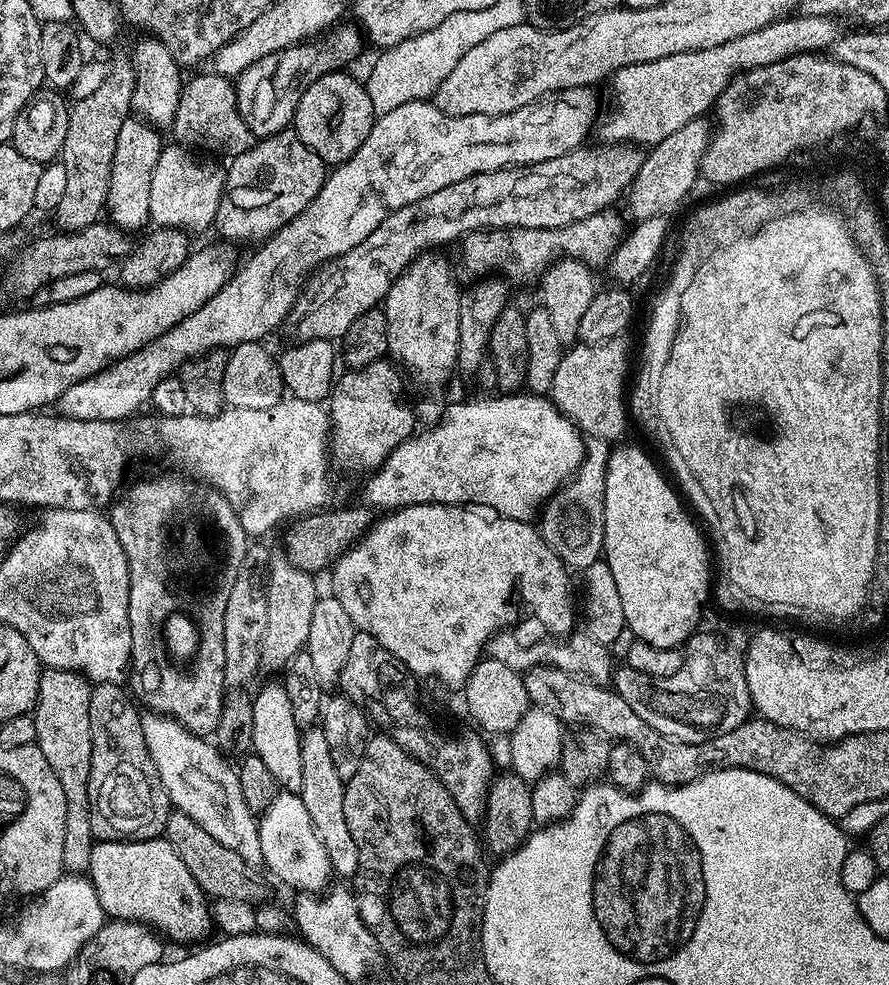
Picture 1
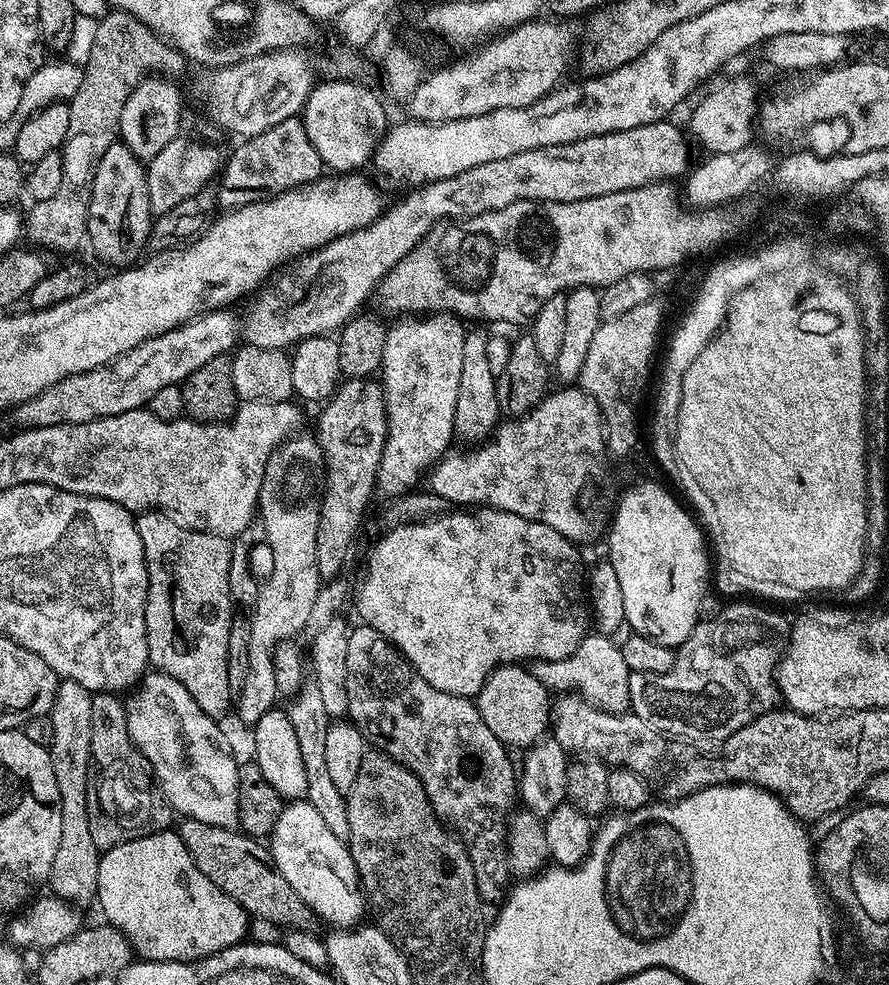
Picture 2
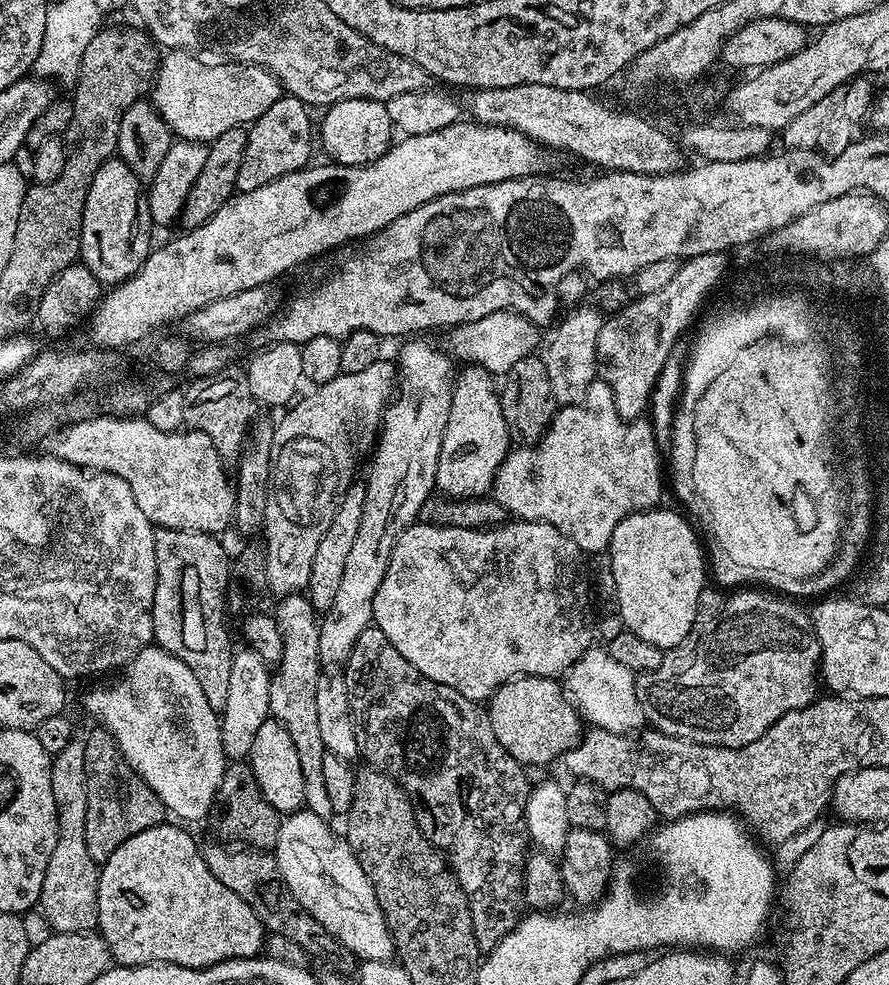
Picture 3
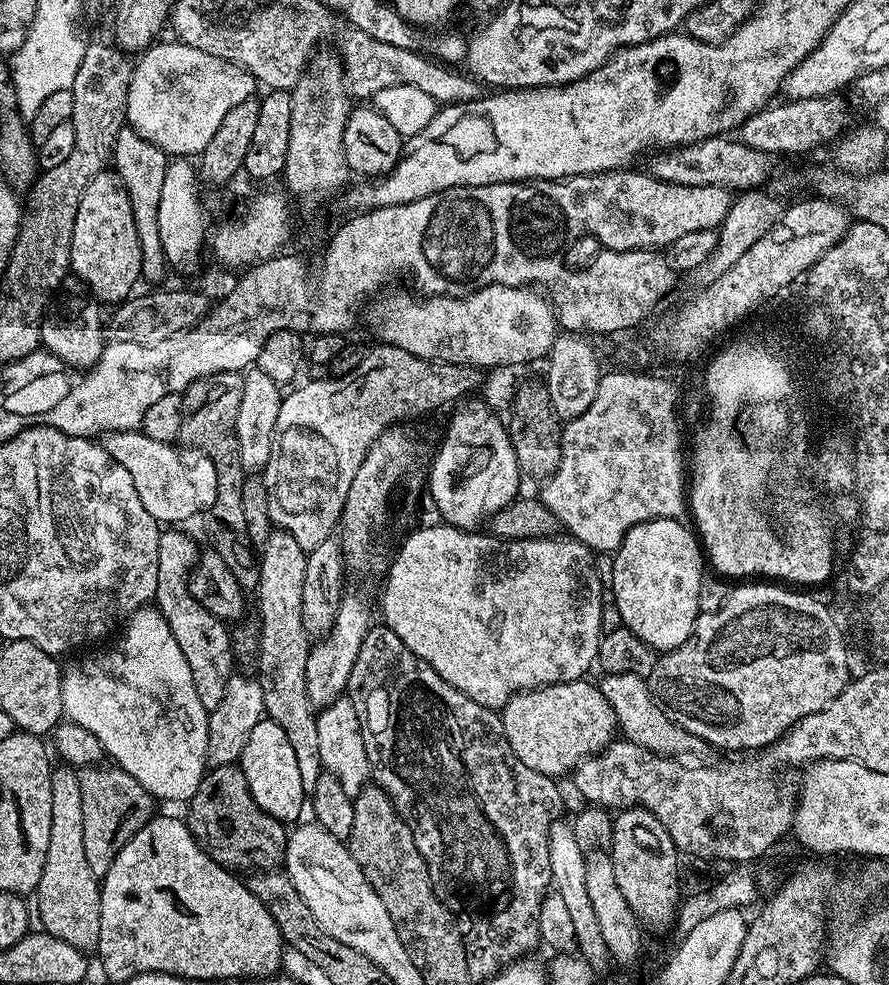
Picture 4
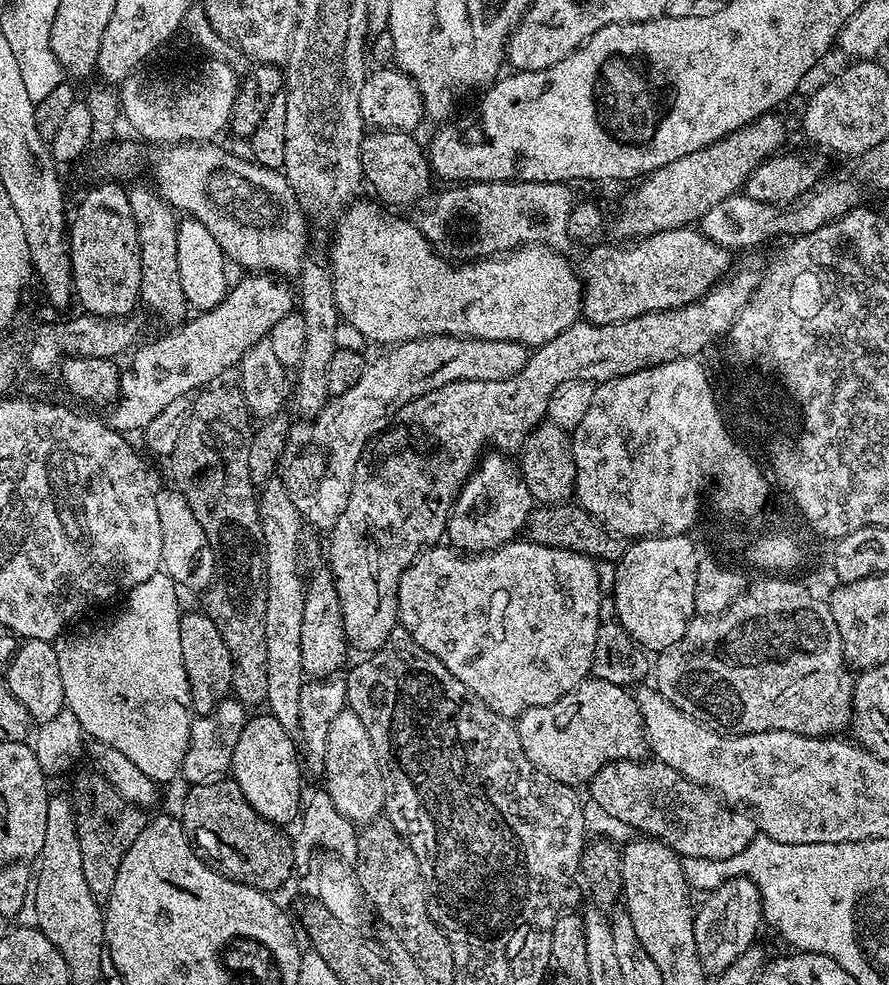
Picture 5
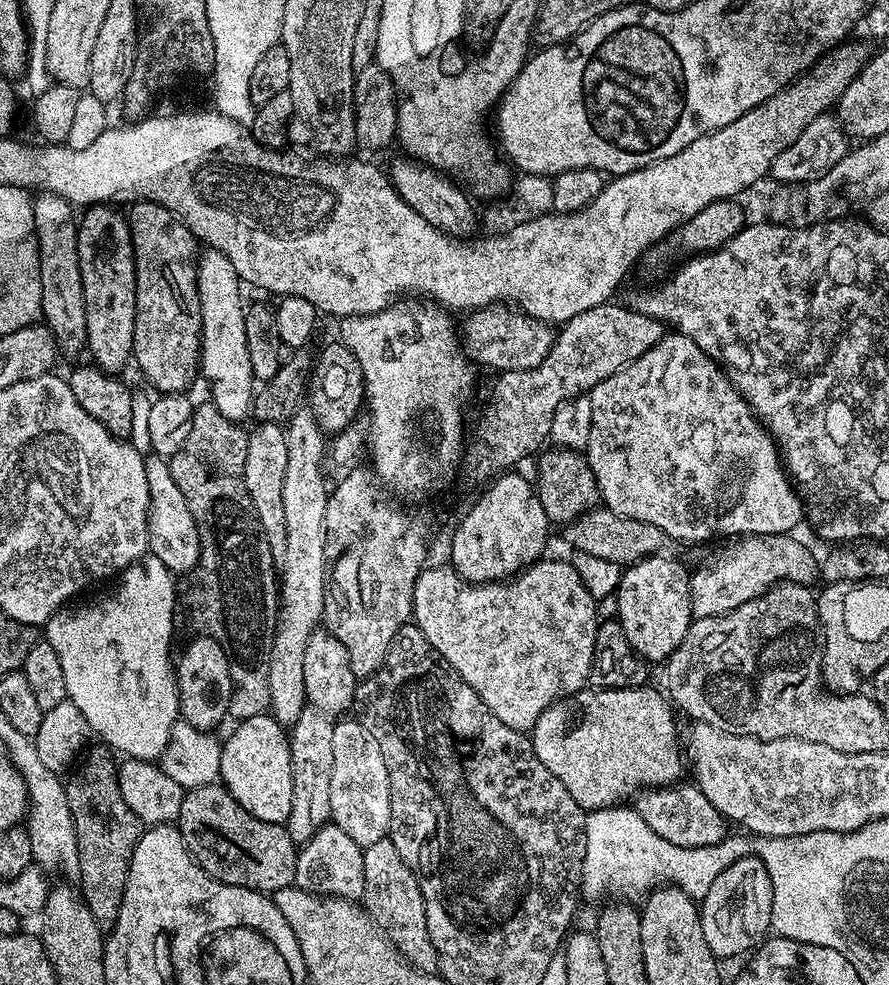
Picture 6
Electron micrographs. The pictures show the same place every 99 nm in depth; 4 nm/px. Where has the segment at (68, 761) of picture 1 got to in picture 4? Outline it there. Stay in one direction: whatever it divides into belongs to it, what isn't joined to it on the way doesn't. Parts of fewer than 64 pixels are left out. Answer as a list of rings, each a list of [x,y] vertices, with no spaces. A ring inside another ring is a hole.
[[[56,766],[52,769],[50,778],[50,847],[46,849],[46,866],[42,866],[42,878],[38,882],[34,893],[34,912],[38,917],[38,924],[43,931],[49,932],[54,938],[62,938],[62,942],[70,942],[79,952],[92,954],[96,952],[98,946],[98,930],[102,930],[102,914],[100,913],[100,886],[101,881],[90,870],[86,862],[86,849],[82,839],[82,786],[80,785],[80,774],[77,769],[71,766]]]

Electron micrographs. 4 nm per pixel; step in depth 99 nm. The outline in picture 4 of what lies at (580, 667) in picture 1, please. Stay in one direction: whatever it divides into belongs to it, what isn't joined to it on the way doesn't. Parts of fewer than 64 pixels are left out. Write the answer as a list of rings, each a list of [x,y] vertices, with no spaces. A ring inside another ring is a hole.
[[[607,674],[604,681],[599,681],[598,686],[610,702],[610,706],[616,715],[616,722],[623,739],[634,742],[646,750],[650,750],[659,756],[684,758],[687,752],[705,751],[706,745],[694,734],[690,734],[682,726],[678,726],[667,712],[656,702],[656,697],[648,689],[645,677],[634,674]]]

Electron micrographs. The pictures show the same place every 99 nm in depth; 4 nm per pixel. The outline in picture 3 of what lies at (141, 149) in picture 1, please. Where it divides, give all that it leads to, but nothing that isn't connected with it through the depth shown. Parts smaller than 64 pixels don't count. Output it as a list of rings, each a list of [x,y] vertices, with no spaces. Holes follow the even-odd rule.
[[[113,158],[105,162],[94,174],[82,210],[79,263],[85,264],[101,285],[115,286],[130,279],[146,262],[153,247],[154,225],[145,185],[126,166],[126,162]]]

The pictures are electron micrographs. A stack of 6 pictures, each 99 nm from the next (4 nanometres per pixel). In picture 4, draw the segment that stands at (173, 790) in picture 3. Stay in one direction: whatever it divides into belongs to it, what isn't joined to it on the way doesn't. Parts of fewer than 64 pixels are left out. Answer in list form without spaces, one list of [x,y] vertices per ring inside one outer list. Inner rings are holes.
[[[145,606],[138,609],[127,621],[123,632],[124,637],[113,648],[97,656],[88,656],[63,669],[64,716],[90,730],[90,734],[102,742],[107,759],[115,767],[126,770],[130,778],[138,778],[138,782],[142,782],[144,789],[157,801],[187,802],[198,790],[210,764],[209,712],[202,706],[198,690],[194,690],[194,674],[190,674],[190,662],[186,662],[186,654],[182,654],[182,646],[178,646],[178,638],[174,638],[159,608]]]

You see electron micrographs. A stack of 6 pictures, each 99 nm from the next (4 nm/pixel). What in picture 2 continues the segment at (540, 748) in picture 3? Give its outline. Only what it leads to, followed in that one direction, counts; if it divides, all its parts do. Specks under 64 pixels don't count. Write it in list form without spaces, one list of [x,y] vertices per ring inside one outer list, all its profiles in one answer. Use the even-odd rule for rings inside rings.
[[[502,664],[495,668],[486,678],[482,690],[475,696],[474,703],[482,714],[482,722],[490,726],[494,738],[498,738],[512,750],[531,748],[545,735],[550,724],[549,689],[544,688],[538,678],[534,678],[532,671],[520,664]]]

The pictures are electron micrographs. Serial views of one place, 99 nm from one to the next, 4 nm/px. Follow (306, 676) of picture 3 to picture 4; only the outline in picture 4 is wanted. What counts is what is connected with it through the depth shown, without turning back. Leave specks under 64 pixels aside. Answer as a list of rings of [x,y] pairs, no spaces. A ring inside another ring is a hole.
[[[273,530],[266,546],[259,553],[260,583],[254,595],[260,599],[260,650],[258,679],[262,686],[267,719],[278,722],[290,738],[290,746],[298,762],[305,793],[311,794],[324,767],[318,754],[316,716],[306,694],[306,658],[310,637],[302,626],[302,578],[306,574],[306,550],[294,542],[292,533]]]

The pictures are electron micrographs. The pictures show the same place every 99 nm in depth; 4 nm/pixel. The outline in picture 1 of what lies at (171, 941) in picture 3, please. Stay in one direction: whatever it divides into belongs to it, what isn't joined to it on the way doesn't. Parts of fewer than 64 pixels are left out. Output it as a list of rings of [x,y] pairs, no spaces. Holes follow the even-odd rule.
[[[167,838],[154,840],[102,840],[92,845],[87,875],[102,902],[105,917],[135,920],[155,928],[161,937],[195,945],[214,923],[209,897],[194,882],[186,862],[178,858]]]

